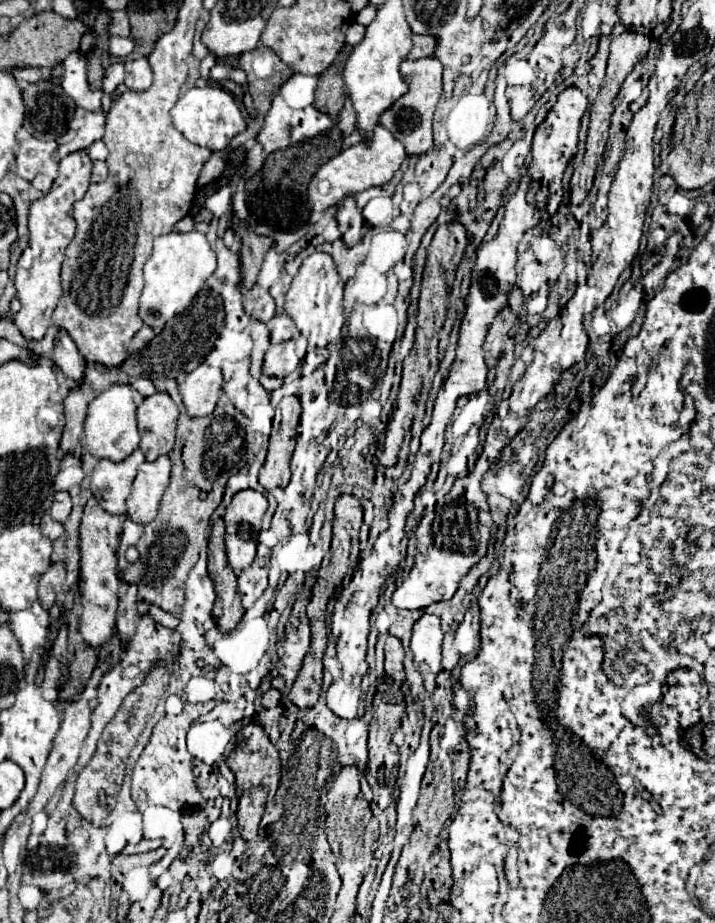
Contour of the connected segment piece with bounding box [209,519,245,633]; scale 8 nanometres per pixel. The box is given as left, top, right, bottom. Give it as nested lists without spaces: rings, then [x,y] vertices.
[[[215,519],[209,537],[209,575],[215,583],[217,601],[213,607],[213,615],[217,621],[217,629],[227,633],[237,627],[243,617],[241,599],[237,595],[237,577],[227,563],[225,553],[225,523],[223,519]]]

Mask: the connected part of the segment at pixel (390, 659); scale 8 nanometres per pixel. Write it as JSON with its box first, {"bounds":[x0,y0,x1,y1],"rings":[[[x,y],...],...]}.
{"bounds":[384,635,405,681],"rings":[[[393,635],[387,637],[385,641],[384,670],[387,675],[391,675],[395,681],[405,681],[405,671],[403,671],[403,645],[401,641]]]}

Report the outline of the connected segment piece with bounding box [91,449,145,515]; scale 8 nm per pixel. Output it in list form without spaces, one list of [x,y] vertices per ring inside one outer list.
[[[135,449],[121,463],[99,461],[91,475],[91,491],[97,497],[99,505],[111,515],[125,513],[125,499],[131,493],[133,479],[137,475],[137,467],[145,461],[143,453]]]

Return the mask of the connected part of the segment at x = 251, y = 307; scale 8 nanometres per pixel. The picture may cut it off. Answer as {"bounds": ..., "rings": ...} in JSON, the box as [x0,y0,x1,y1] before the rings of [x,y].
{"bounds":[243,285,275,321],"rings":[[[253,285],[245,295],[243,295],[243,309],[251,319],[257,321],[269,321],[275,315],[275,301],[269,295],[267,289]]]}

